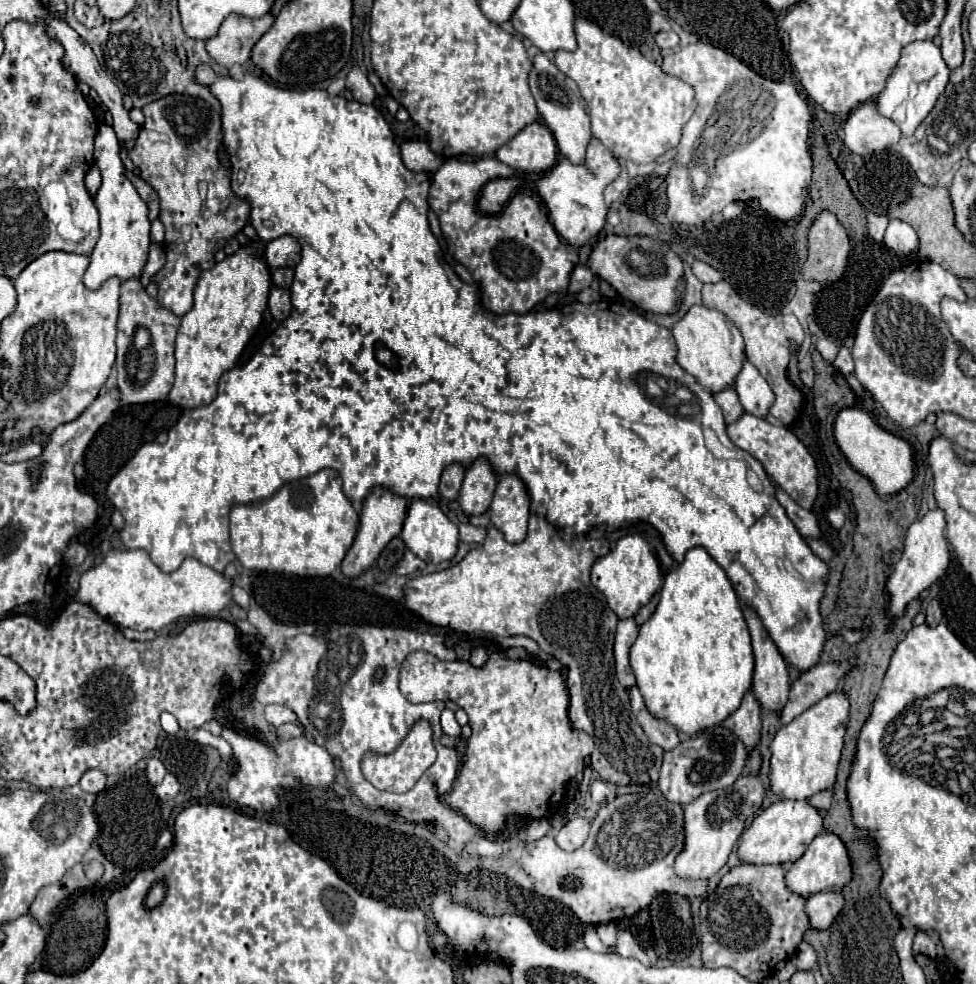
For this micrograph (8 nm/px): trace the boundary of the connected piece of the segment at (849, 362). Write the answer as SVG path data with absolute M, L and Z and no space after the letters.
M841 346L841 348L839 348L839 354L837 354L835 362L833 362L833 366L835 366L843 376L851 374L851 372L853 372L853 358L851 358L851 350L849 350L849 348L845 348L845 346Z

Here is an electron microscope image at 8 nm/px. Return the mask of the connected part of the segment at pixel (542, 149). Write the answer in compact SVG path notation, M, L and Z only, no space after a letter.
M531 122L515 138L503 144L495 156L519 172L539 174L555 164L557 146L545 124Z

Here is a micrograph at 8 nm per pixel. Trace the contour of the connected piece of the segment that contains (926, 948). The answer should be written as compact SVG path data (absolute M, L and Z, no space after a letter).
M917 932L913 940L913 952L921 952L929 958L935 958L935 942L929 938L927 932Z

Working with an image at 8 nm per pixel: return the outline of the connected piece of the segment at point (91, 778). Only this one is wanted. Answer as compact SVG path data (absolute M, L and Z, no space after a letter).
M93 768L93 770L85 772L79 786L83 788L83 792L99 794L99 792L103 792L107 788L107 774L103 774L99 768Z

